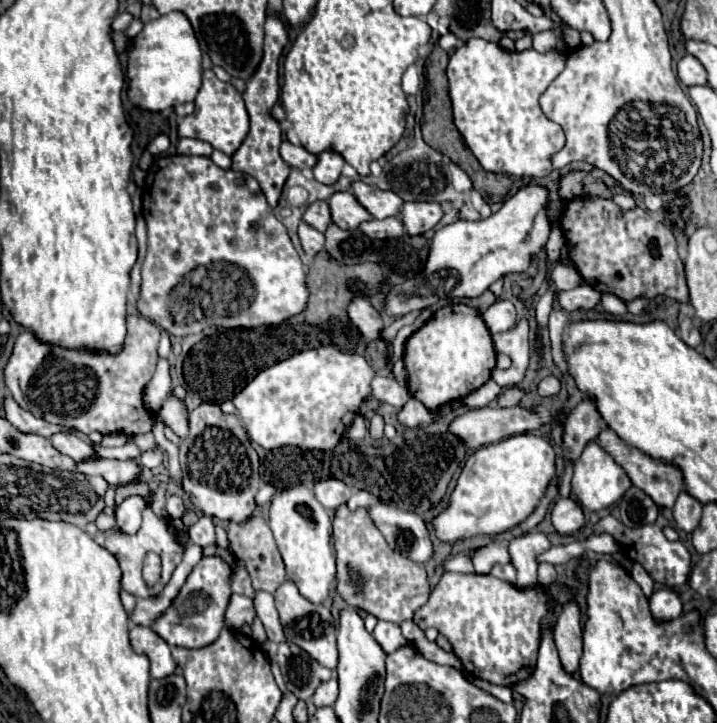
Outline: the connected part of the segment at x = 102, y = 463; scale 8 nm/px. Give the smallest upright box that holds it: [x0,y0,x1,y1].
[78,459,142,485]

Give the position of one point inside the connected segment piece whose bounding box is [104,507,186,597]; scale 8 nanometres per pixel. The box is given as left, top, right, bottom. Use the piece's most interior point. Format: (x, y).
(154, 535)

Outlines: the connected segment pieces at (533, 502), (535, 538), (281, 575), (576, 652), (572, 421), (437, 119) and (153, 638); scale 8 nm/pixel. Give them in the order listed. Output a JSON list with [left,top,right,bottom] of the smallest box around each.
[[434,433,556,541],[508,533,550,589],[228,515,288,593],[554,603,582,673],[562,397,600,461],[422,47,510,199],[130,625,176,679]]

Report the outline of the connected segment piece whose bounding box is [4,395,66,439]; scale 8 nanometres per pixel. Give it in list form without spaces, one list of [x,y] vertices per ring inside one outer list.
[[[8,395],[6,401],[4,401],[4,409],[6,409],[6,419],[8,419],[18,431],[22,431],[22,433],[38,433],[40,437],[46,437],[46,439],[48,439],[50,435],[54,435],[54,433],[58,433],[58,431],[66,431],[66,429],[60,427],[60,425],[52,425],[52,423],[48,423],[48,421],[42,421],[42,419],[30,415],[30,413],[24,411],[10,395]]]

